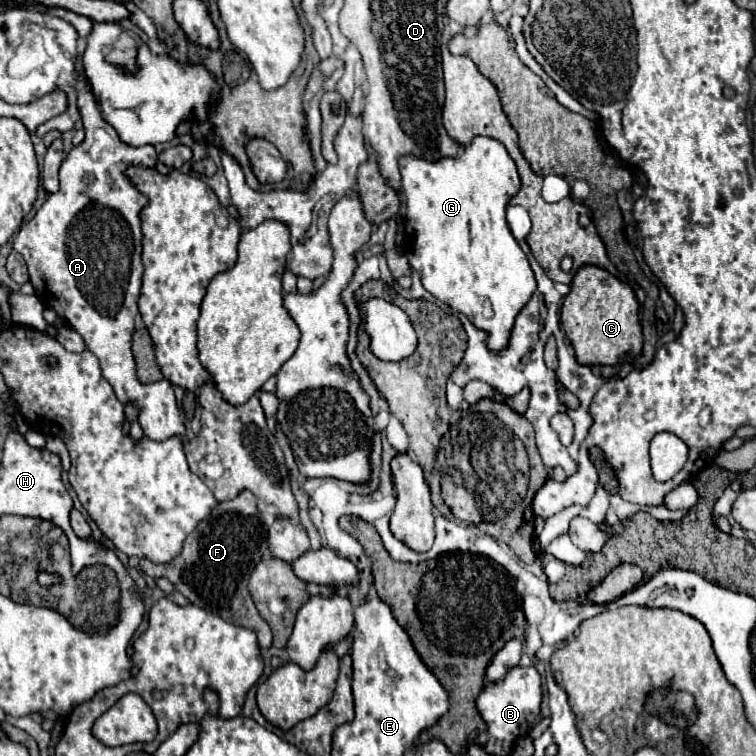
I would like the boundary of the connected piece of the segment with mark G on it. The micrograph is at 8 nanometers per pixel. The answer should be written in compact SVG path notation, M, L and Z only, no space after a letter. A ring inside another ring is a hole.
M473 136L473 140L465 146L465 152L457 158L443 156L431 162L421 156L407 154L399 160L399 168L405 194L405 238L401 248L409 264L421 274L423 288L453 310L463 312L477 328L489 332L487 344L491 350L505 348L515 316L535 292L535 276L529 260L505 220L505 208L521 188L513 158L499 140L491 136ZM485 298L491 312L483 312Z

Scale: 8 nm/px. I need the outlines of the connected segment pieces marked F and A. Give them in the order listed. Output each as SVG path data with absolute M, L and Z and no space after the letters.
M243 490L237 498L215 504L211 514L185 538L183 550L177 558L167 564L153 564L151 560L141 558L139 568L151 578L165 576L191 604L219 614L231 624L253 628L257 632L259 646L271 648L271 628L259 616L247 590L251 568L261 560L263 546L267 546L267 528L261 520L257 498L253 492Z
M75 72L75 90L77 90L77 106L83 120L85 140L79 146L71 148L59 170L59 182L61 182L59 192L49 194L49 198L35 212L35 216L21 226L17 240L13 240L13 248L25 258L29 266L31 284L35 288L35 296L39 298L39 302L47 308L53 308L67 326L71 326L75 332L81 334L81 338L87 344L87 350L99 358L103 378L113 386L117 398L123 404L131 402L139 408L137 422L141 424L143 434L155 442L169 440L171 436L185 438L185 422L181 418L171 382L163 378L153 384L141 384L137 380L135 358L131 350L133 320L137 314L137 298L143 276L139 210L147 204L147 198L123 176L123 170L129 164L143 164L155 168L157 152L151 144L135 148L125 144L117 136L115 128L103 120L101 110L89 88L89 82L81 72Z

